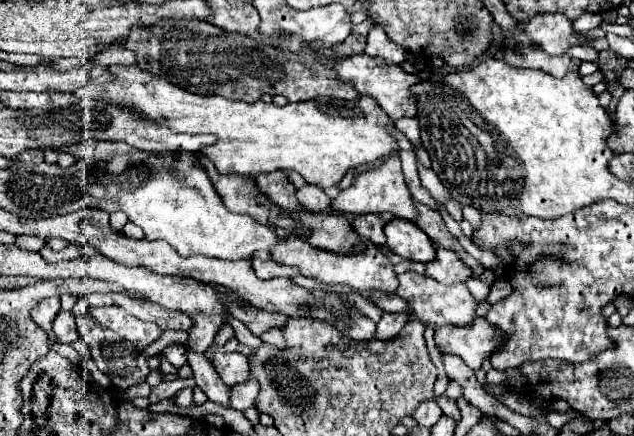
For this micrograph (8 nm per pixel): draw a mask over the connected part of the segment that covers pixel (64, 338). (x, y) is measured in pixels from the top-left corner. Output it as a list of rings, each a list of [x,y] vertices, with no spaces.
[[[61,311],[53,321],[53,333],[61,343],[75,343],[79,339],[79,331],[75,325],[75,317],[69,311]]]

